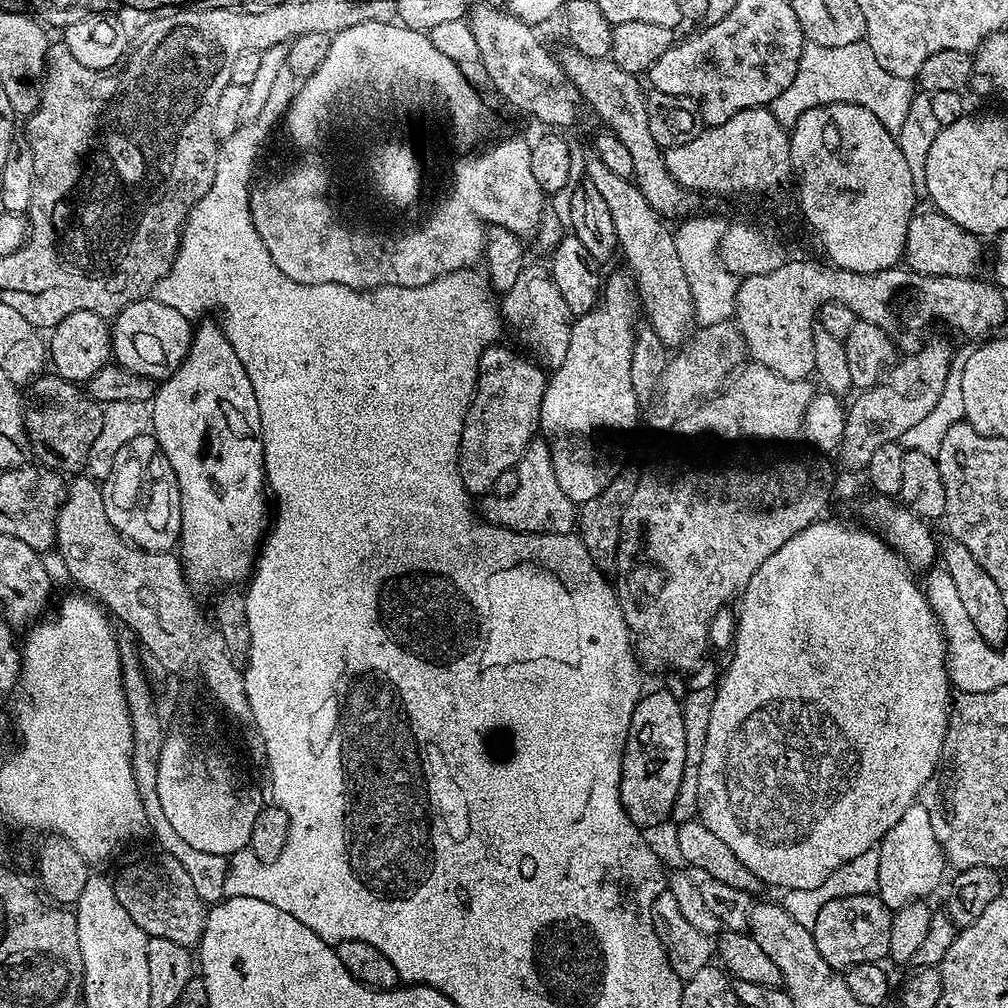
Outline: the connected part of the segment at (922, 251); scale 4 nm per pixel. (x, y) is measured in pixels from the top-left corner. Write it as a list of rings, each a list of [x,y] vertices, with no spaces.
[[[937,210],[930,212],[917,211],[908,224],[906,230],[906,244],[904,246],[903,259],[907,267],[913,272],[920,272],[923,276],[971,276],[975,277],[980,268],[980,263],[984,260],[984,248],[980,245],[981,237],[972,232],[968,232],[956,222],[951,221]]]

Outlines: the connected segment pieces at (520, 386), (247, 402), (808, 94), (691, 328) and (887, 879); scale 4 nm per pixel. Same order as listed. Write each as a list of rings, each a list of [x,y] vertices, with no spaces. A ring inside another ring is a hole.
[[[489,346],[480,355],[476,389],[472,391],[460,435],[458,467],[464,488],[470,494],[487,493],[495,485],[498,474],[515,468],[540,427],[545,369],[527,355],[519,356],[512,348],[496,347]]]
[[[212,322],[212,324],[197,323],[195,325],[188,356],[176,368],[171,369],[163,377],[163,380],[157,387],[155,396],[150,401],[152,410],[152,427],[150,432],[151,435],[156,437],[160,449],[166,454],[166,458],[174,470],[176,481],[180,487],[180,539],[178,541],[178,555],[185,577],[193,585],[220,584],[223,580],[247,581],[251,577],[257,555],[262,547],[262,541],[266,536],[266,529],[270,524],[270,504],[266,499],[266,481],[264,478],[264,437],[260,435],[260,411],[258,410],[258,398],[254,398],[254,386],[250,386],[250,378],[246,374],[242,362],[238,362],[238,354],[234,354],[234,346],[230,346],[224,329],[216,322]]]
[[[864,40],[850,42],[850,46],[818,46],[805,43],[798,70],[794,74],[794,82],[790,82],[790,86],[786,86],[786,90],[782,90],[782,94],[772,100],[770,107],[781,126],[791,130],[798,118],[802,118],[802,114],[806,114],[806,110],[814,106],[857,104],[870,110],[870,114],[874,114],[874,118],[878,118],[882,126],[896,134],[905,121],[913,95],[913,81],[898,78],[890,74],[890,70],[882,70]]]
[[[589,154],[584,160],[584,176],[594,182],[598,194],[610,209],[610,219],[614,221],[614,234],[619,251],[624,252],[630,273],[637,290],[637,299],[648,316],[650,326],[662,339],[669,350],[678,350],[695,331],[696,312],[691,298],[690,286],[682,270],[681,261],[674,246],[673,229],[667,228],[665,221],[646,202],[642,190],[629,177],[614,174],[599,156]]]
[[[920,803],[912,804],[898,822],[884,835],[879,845],[878,886],[876,892],[880,901],[893,910],[904,908],[907,904],[923,901],[940,883],[943,885],[946,861],[934,829],[930,826],[930,814]],[[944,880],[944,881],[943,881]]]

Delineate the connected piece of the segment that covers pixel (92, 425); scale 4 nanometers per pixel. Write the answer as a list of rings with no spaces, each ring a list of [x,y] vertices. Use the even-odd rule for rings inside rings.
[[[41,374],[31,381],[22,403],[24,429],[28,432],[28,443],[35,459],[43,467],[61,474],[79,473],[88,463],[90,446],[94,446],[98,430],[102,430],[102,405],[79,383],[63,380],[55,374]]]

